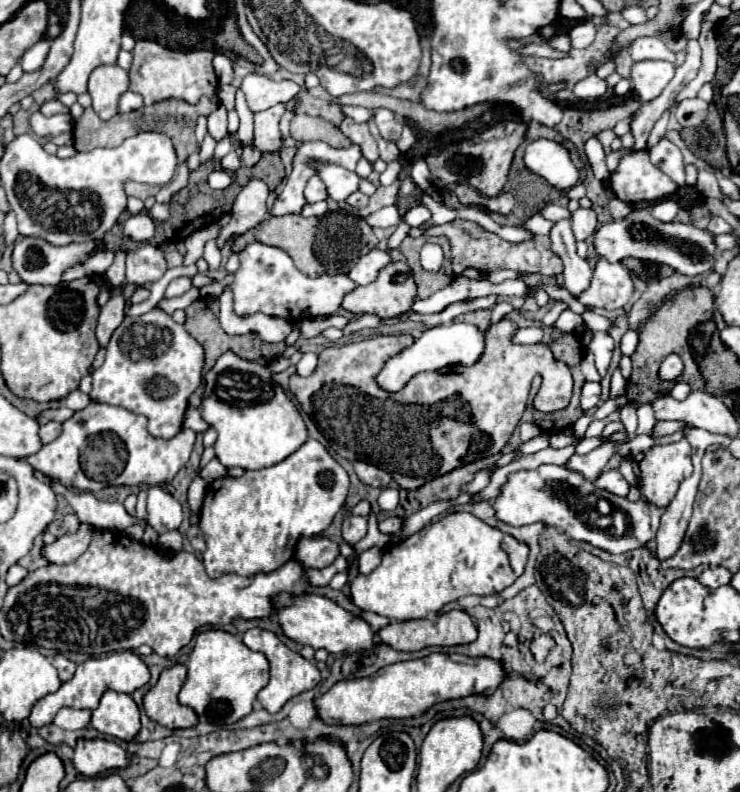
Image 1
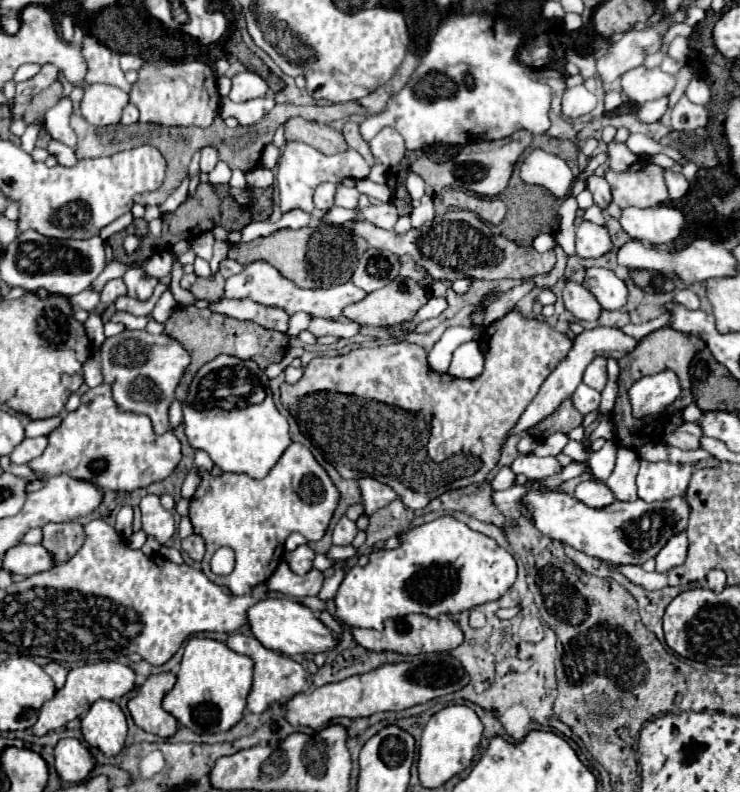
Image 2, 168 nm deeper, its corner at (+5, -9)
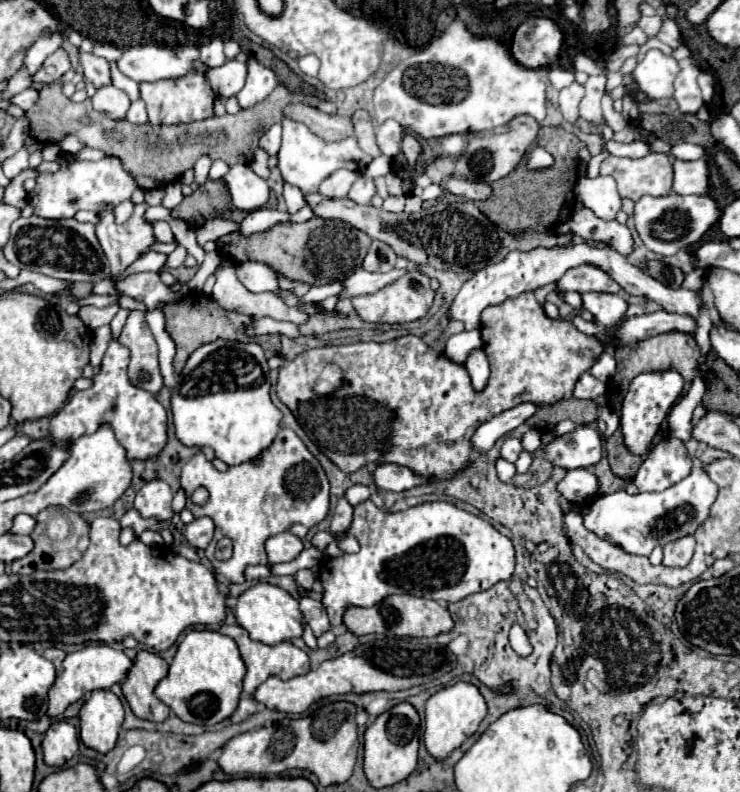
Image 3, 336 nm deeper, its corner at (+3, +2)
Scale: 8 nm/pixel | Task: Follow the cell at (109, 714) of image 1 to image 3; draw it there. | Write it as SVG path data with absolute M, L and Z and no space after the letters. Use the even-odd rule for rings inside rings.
M92 691L80 713L80 739L88 749L108 753L118 739L124 707L112 691Z

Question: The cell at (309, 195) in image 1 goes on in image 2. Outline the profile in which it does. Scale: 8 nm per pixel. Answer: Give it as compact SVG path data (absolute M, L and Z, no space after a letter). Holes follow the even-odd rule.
M320 184L314 192L314 206L320 210L330 210L334 206L334 184Z

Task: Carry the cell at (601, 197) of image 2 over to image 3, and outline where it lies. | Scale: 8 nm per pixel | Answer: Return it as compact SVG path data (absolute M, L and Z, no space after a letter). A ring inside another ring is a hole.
M580 177L576 183L576 199L592 209L602 219L614 219L616 213L622 209L622 199L618 195L616 181L612 177Z

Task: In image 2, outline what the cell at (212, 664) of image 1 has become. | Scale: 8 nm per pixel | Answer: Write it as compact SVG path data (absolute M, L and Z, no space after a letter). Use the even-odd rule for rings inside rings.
M190 638L180 662L178 682L164 696L164 710L170 712L182 726L196 734L226 732L236 726L246 708L246 698L252 690L254 662L230 650L226 644L212 638Z

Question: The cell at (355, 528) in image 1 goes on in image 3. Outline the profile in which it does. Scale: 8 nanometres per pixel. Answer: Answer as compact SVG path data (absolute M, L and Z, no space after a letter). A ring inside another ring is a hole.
M340 497L338 499L338 505L334 509L334 515L332 515L332 523L330 523L330 531L332 533L338 533L338 531L346 531L352 523L352 505Z

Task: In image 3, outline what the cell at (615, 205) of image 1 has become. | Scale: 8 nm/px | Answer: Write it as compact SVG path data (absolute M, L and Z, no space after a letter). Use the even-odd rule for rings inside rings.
M664 195L664 197L644 197L636 203L634 211L634 221L636 221L636 231L644 245L658 253L658 255L676 255L680 249L686 249L694 245L716 221L720 219L720 209L716 201L710 195Z

